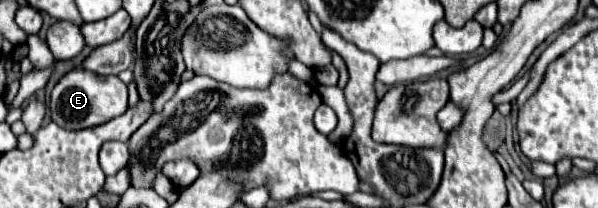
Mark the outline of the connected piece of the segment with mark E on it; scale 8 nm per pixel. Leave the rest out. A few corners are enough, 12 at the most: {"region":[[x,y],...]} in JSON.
{"region":[[72,69],[52,89],[62,129],[102,125],[128,109],[118,77]]}

